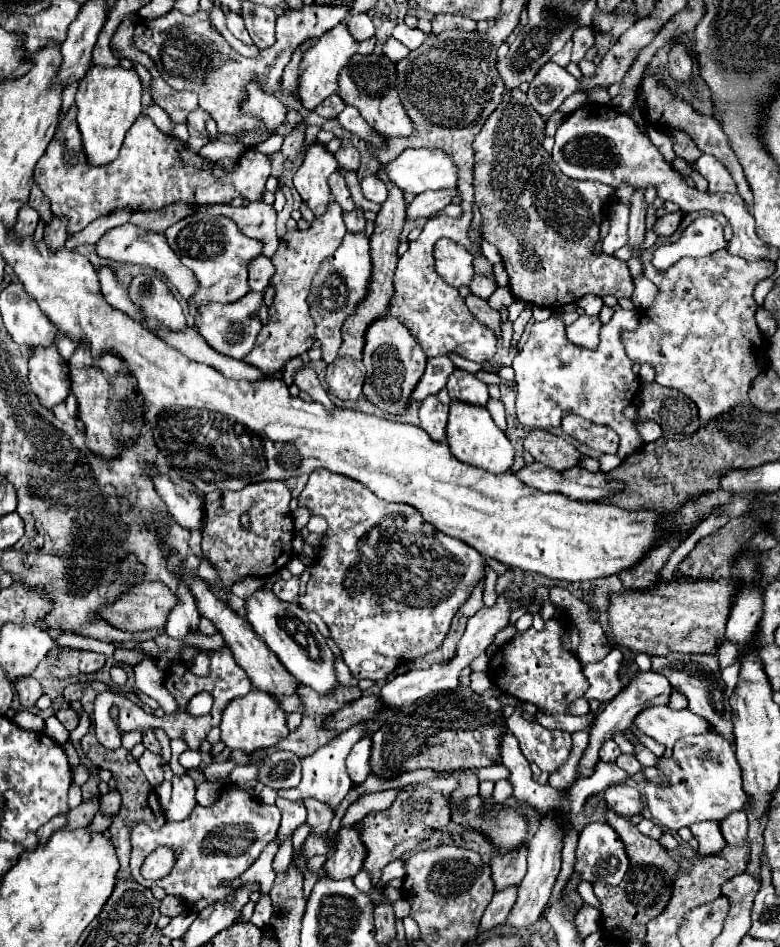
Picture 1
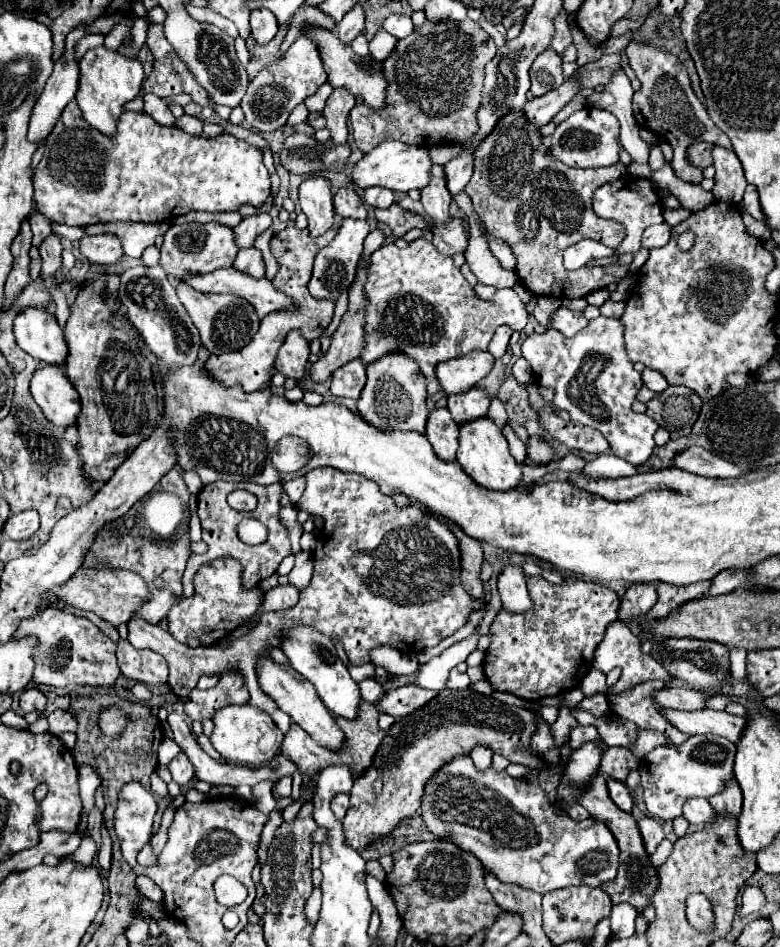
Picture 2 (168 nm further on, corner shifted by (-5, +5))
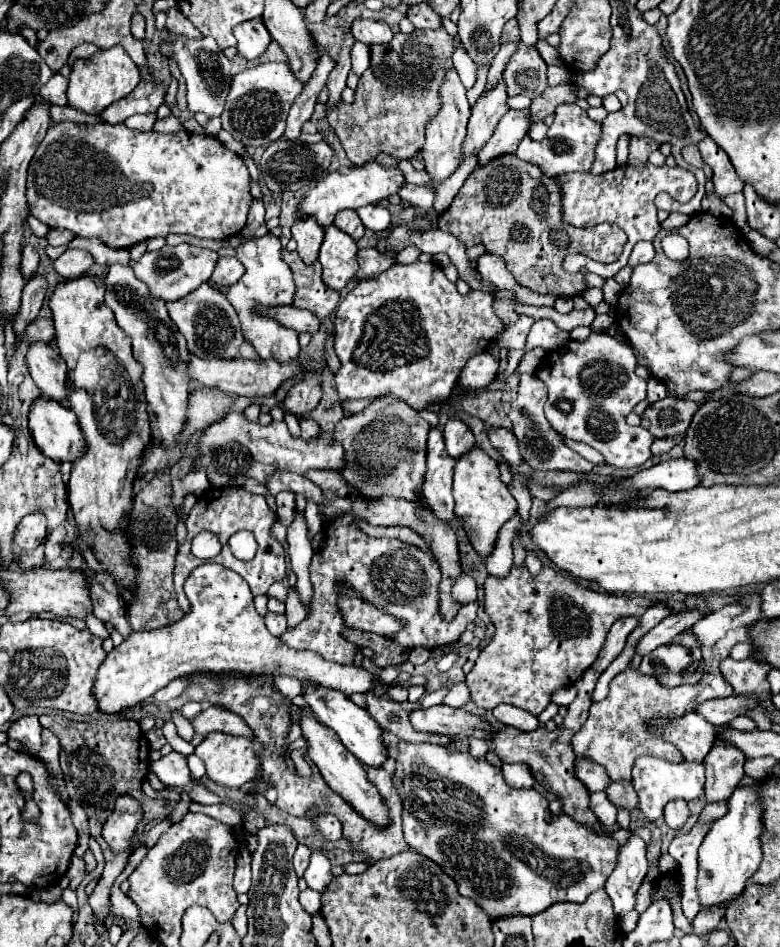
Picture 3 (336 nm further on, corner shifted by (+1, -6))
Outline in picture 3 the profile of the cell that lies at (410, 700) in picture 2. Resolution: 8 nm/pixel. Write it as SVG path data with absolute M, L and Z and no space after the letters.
M445 704L431 708L415 708L409 712L409 720L419 732L449 734L449 736L471 736L475 730L489 730L491 724L485 718L473 716L463 708L451 708Z

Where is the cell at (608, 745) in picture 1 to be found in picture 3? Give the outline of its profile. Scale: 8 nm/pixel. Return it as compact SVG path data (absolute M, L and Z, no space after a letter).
M619 780L619 782L611 782L607 786L607 796L615 806L623 806L627 810L637 808L637 792L631 784L631 780Z

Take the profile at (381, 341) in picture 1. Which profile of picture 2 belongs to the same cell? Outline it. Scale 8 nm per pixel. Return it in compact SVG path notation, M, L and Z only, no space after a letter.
M393 353L377 359L367 367L365 391L357 399L357 413L377 429L383 431L417 431L425 433L427 411L425 377L419 373L419 365L403 353Z

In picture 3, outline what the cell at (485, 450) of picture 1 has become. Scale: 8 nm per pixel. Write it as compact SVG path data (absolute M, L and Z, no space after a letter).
M479 446L465 452L455 464L453 476L453 496L455 496L455 514L465 520L465 532L473 542L477 554L487 558L493 552L493 544L499 528L515 514L517 502L511 496L509 488L501 482L499 464Z

